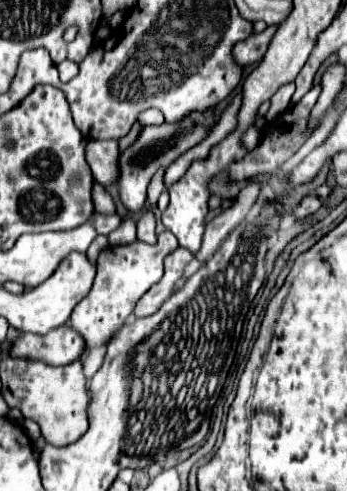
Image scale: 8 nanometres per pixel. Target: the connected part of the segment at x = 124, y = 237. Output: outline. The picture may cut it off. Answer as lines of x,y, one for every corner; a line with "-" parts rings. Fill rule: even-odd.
128,215
128,217
122,217
122,225
118,227
118,231
112,231
108,235
108,241
110,245
130,245
136,241
136,223
134,219

